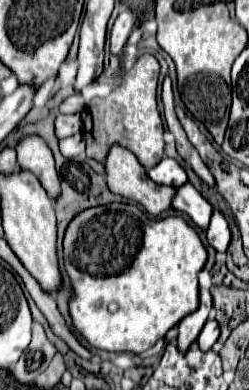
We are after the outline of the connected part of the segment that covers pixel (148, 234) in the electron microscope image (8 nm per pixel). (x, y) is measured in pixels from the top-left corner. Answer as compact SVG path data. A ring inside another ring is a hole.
M113 202L79 212L67 226L63 238L63 264L71 278L73 296L69 314L75 330L93 346L105 352L143 354L153 348L181 318L197 310L197 274L207 260L199 234L179 216L147 218L133 202ZM109 304L117 304L115 310Z

